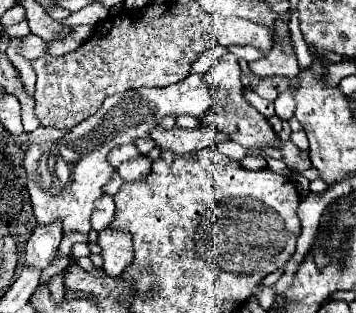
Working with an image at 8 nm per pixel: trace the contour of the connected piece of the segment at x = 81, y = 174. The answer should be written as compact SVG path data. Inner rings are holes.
M188 75L186 79L168 87L142 87L118 95L106 97L102 109L76 125L60 141L28 145L24 157L24 169L28 173L28 193L32 201L34 217L40 225L50 225L60 221L64 233L84 233L88 235L90 213L94 201L102 197L102 187L110 181L114 167L108 163L108 153L116 145L132 143L136 137L150 137L150 129L168 113L174 115L194 115L202 117L214 97L204 83L202 75Z

